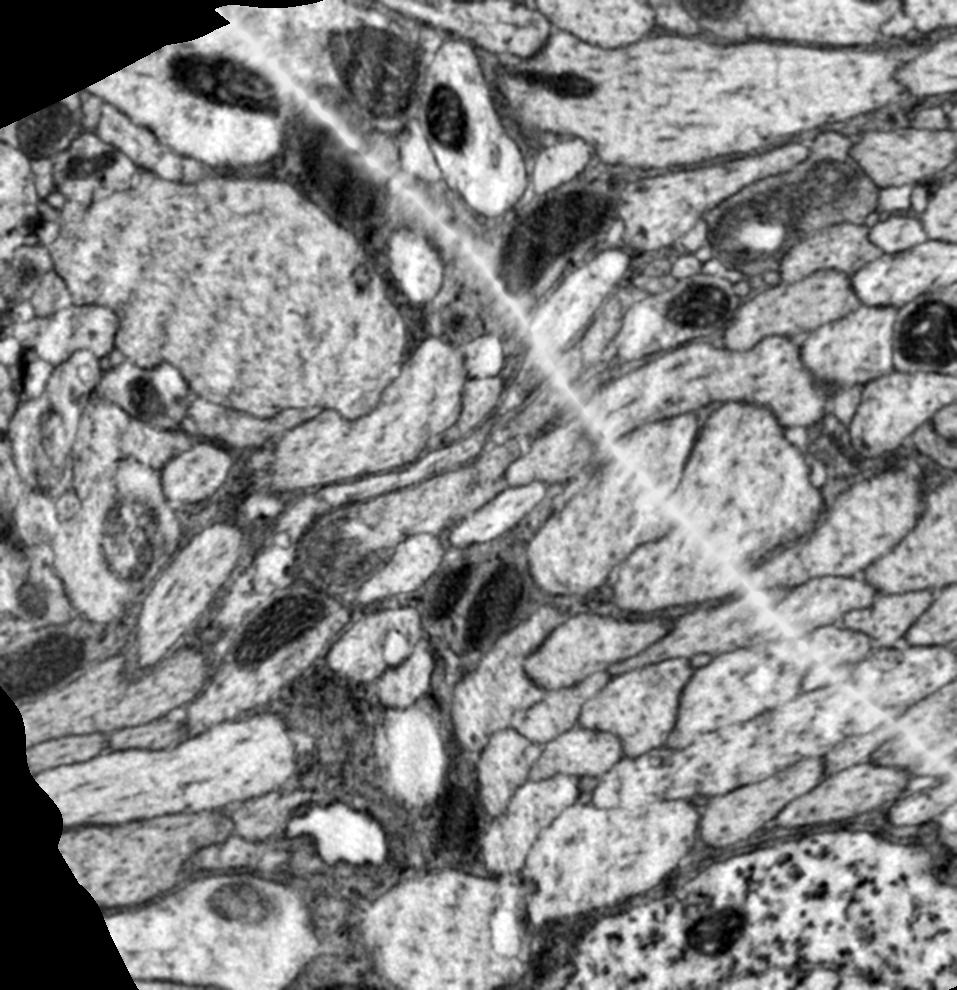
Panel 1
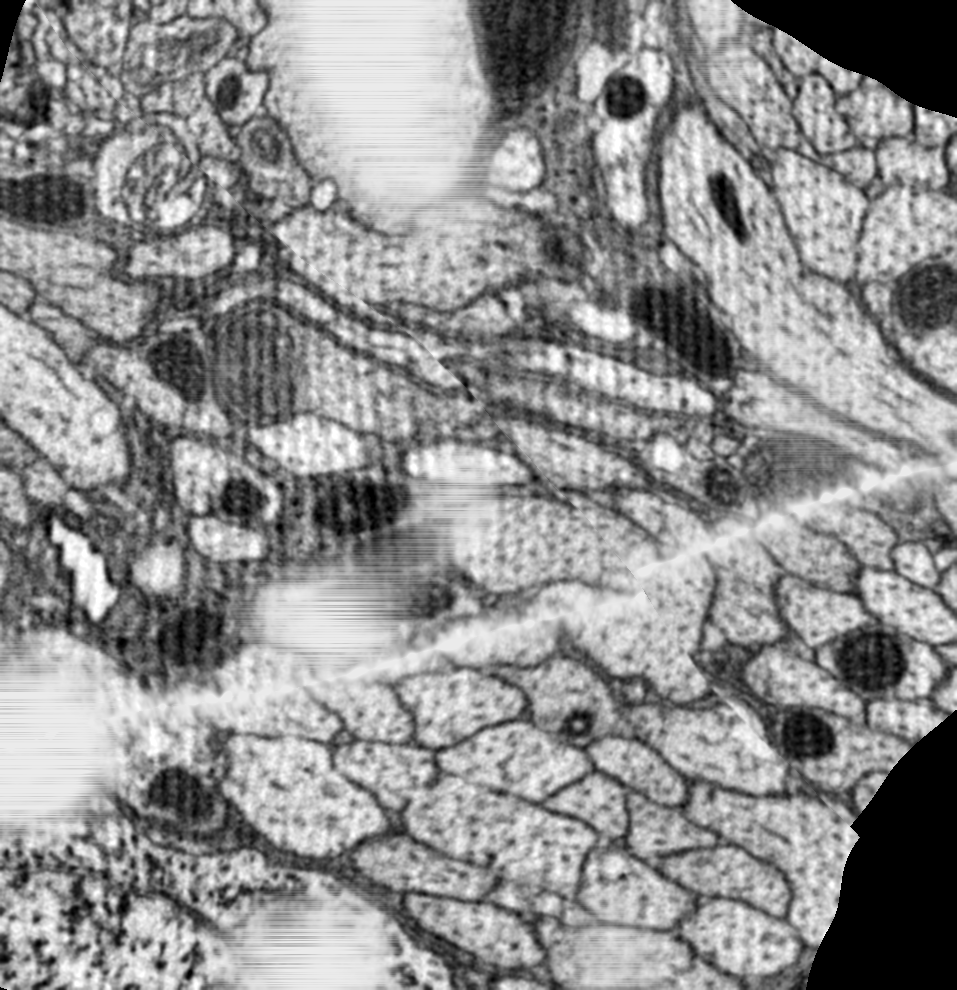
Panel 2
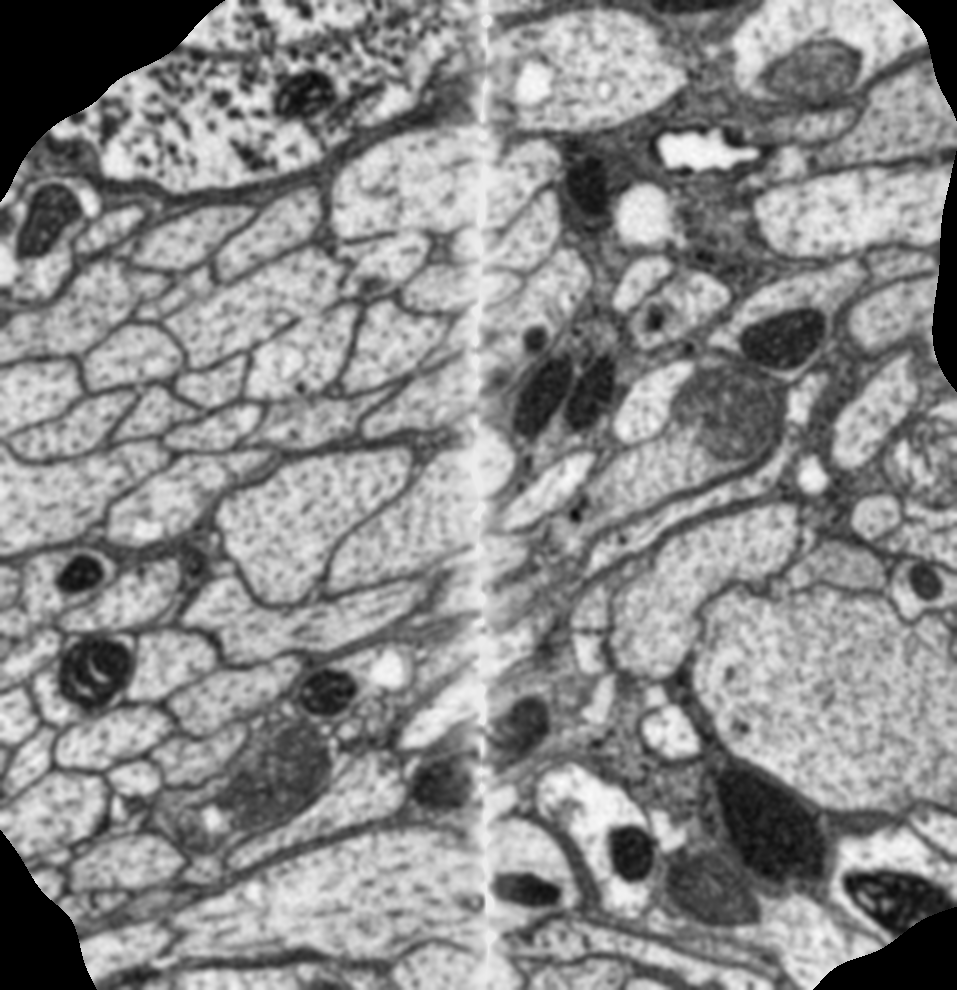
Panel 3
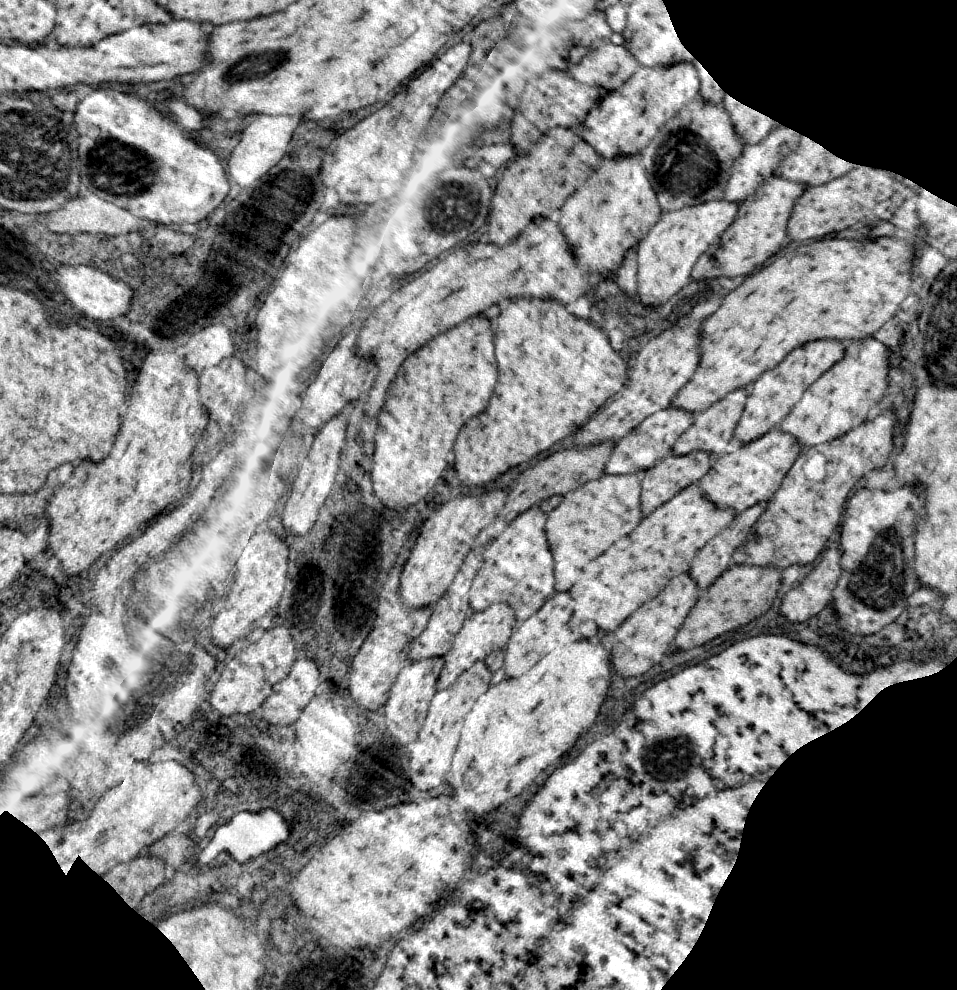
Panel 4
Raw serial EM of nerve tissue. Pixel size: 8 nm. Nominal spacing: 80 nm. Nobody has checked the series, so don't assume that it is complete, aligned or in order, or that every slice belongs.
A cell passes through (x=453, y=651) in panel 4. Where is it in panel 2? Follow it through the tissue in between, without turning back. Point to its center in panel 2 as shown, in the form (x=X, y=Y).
(x=373, y=716)

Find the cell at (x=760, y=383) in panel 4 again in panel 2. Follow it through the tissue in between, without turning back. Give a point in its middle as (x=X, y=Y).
(x=721, y=870)

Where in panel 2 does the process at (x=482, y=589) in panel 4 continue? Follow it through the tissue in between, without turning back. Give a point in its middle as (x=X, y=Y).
(x=452, y=708)

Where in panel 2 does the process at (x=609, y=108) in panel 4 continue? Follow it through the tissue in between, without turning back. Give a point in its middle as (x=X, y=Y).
(x=891, y=598)

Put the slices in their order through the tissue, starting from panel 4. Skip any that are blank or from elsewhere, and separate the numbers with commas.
4, 1, 3, 2

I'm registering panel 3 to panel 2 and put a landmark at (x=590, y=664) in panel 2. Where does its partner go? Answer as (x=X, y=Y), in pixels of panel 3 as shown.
(x=308, y=458)

